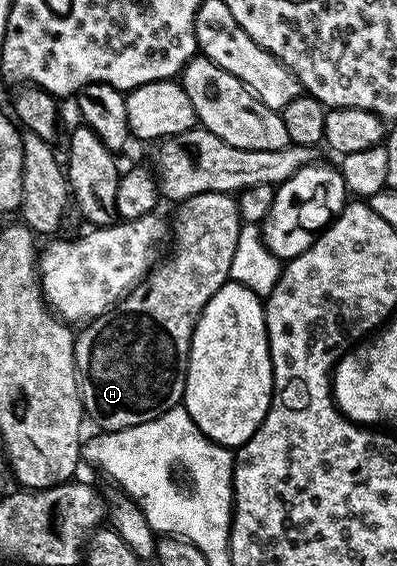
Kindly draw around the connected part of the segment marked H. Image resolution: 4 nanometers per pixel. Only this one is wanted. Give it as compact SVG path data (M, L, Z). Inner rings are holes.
M202 193L193 195L176 209L179 210L175 213L176 225L173 225L175 250L171 258L164 265L156 264L114 307L86 322L80 328L83 330L78 330L75 339L75 371L79 374L79 397L83 401L83 412L100 425L100 430L108 433L149 423L149 419L157 419L182 402L193 331L205 303L217 295L231 275L237 235L245 224L239 215L238 200L229 193Z

